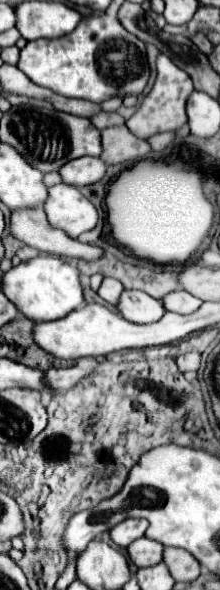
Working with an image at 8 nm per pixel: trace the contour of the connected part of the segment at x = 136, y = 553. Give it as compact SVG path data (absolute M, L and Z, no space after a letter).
M139 538L135 540L129 548L127 548L127 554L129 554L129 560L137 566L137 568L147 568L147 566L155 566L161 562L161 552L163 552L163 546L149 540L149 538Z

